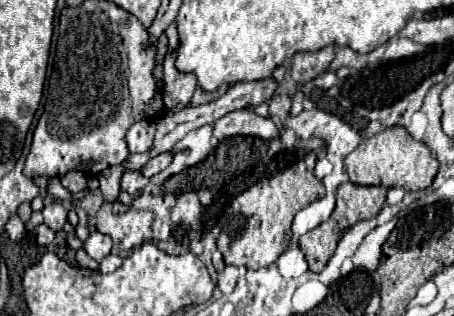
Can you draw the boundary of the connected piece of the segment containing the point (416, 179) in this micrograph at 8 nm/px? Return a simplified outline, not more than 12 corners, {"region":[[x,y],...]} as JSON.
{"region":[[404,127],[364,139],[346,159],[356,185],[418,191],[438,161]]}

